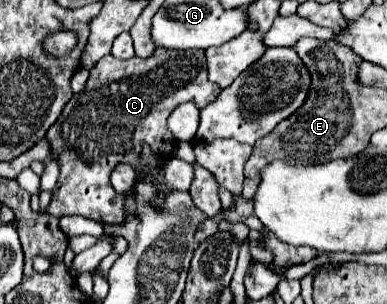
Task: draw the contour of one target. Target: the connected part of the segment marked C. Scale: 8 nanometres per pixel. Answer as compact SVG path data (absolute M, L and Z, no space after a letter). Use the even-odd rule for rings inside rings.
M158 47L152 57L132 57L120 61L112 55L100 59L90 69L86 87L64 105L60 119L48 129L52 159L60 165L58 185L52 191L48 215L82 215L102 225L126 221L124 199L110 185L110 173L116 165L128 163L138 171L150 167L140 161L142 147L148 145L160 159L174 157L176 139L168 131L166 119L184 101L206 107L220 95L220 87L208 81L204 51L176 51Z

